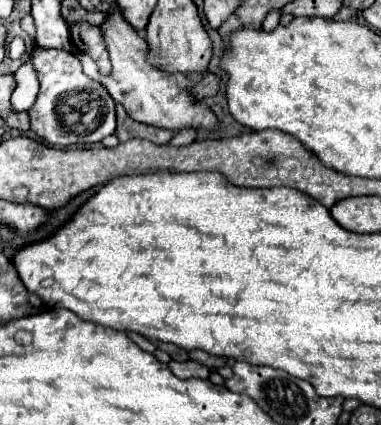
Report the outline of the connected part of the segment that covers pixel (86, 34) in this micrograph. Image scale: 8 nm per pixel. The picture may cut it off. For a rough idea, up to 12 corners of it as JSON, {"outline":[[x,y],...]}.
{"outline":[[70,26],[74,48],[96,60],[102,74],[112,70],[100,28]]}

